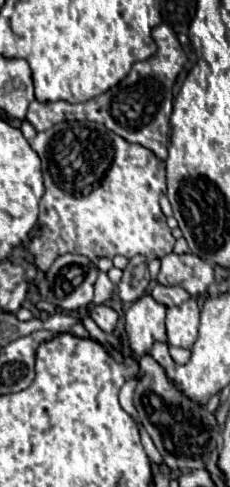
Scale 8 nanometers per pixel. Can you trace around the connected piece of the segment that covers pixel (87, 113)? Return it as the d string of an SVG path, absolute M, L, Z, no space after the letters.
M158 25L152 31L152 39L156 41L156 53L146 61L136 61L118 85L108 89L106 93L84 101L84 103L68 103L68 101L34 101L30 103L26 119L34 125L36 131L46 131L50 125L60 121L96 121L106 125L116 135L124 137L130 143L138 143L158 159L166 159L166 145L170 133L170 113L172 113L172 85L186 63L186 55L176 39L176 33L168 25Z

